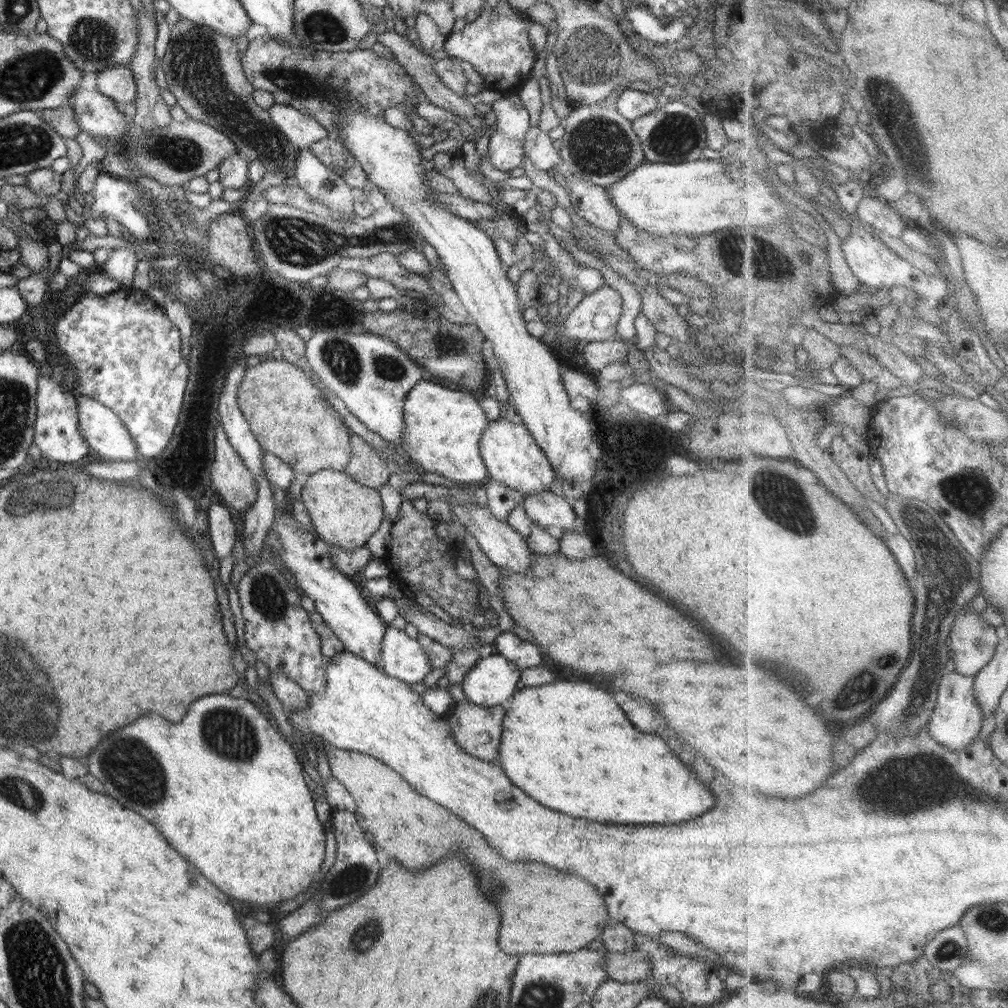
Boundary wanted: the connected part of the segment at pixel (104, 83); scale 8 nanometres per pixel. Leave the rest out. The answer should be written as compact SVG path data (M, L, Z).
M115 64L110 68L103 68L97 73L96 82L101 93L121 106L137 99L135 78L128 64Z

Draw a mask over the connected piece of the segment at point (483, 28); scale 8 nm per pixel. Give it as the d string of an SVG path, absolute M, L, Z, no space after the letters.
M514 8L508 16L505 14L480 14L475 21L466 23L459 32L447 35L442 49L451 57L470 62L473 69L483 78L486 87L502 94L518 94L522 90L523 84L530 81L532 65L539 58L528 38L528 21L530 20L524 12Z

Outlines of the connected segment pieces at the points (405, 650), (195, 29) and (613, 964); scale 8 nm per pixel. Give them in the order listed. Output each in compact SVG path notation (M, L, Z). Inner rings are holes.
M389 624L384 631L379 664L382 672L408 684L422 683L433 670L421 644Z
M182 18L170 28L170 41L162 59L162 67L168 88L184 112L194 120L212 126L229 136L240 153L247 158L263 161L268 171L284 171L287 173L286 178L292 177L294 161L299 149L285 139L285 136L273 124L267 109L260 108L255 103L252 96L254 88L243 71L236 39L217 34L215 30L207 26L187 24Z
M638 950L624 954L609 952L603 956L603 964L607 978L616 982L642 981L651 974L649 956Z

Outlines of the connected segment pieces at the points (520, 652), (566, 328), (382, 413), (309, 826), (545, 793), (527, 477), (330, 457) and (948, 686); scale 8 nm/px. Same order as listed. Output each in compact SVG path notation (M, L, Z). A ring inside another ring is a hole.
M504 631L495 638L493 651L513 662L520 670L542 664L540 648L510 631Z
M608 285L585 295L570 312L557 334L558 347L568 342L605 342L613 340L616 325L624 312L622 295Z
M322 330L316 332L306 344L306 359L310 368L317 374L321 383L328 387L366 428L377 435L382 436L396 449L401 448L401 432L403 425L403 406L408 392L426 378L423 368L410 359L396 344L390 340L377 336L375 333L364 332L363 330L348 333L346 331L334 332L334 330Z
M231 695L204 696L190 706L180 724L146 714L104 738L90 754L88 764L89 773L106 786L108 796L148 818L214 886L246 906L289 902L306 892L314 878L320 878L325 831L318 820L315 798L304 781L299 749L249 700Z
M554 682L553 684L543 684L539 687L523 687L516 689L516 692L507 702L508 708L502 719L501 739L499 740L498 765L504 774L512 780L512 784L522 788L528 796L532 796L536 802L544 804L546 808L552 808L552 811L562 812L574 818L584 818L584 820L592 820L592 822L602 822L602 824L676 824L676 822L684 822L684 820L692 820L698 818L700 814L708 812L712 808L712 804L716 802L714 796L710 794L708 788L704 788L696 774L692 770L688 770L666 746L666 742L656 736L656 734L642 734L638 732L628 718L624 716L622 708L612 700L612 694L588 684L588 682Z
M502 418L488 421L479 438L479 449L489 478L502 481L502 484L523 492L524 496L550 491L550 483L558 479L552 464L524 423L516 425L512 420Z
M276 359L249 366L238 387L237 396L240 410L263 450L274 454L301 478L322 470L345 472L352 450L348 426L344 425L340 413L324 398L301 368Z
M958 670L950 671L944 675L939 703L932 717L929 731L940 744L947 746L950 750L966 750L974 744L984 728L984 709L978 702L976 696L976 676L966 676Z

